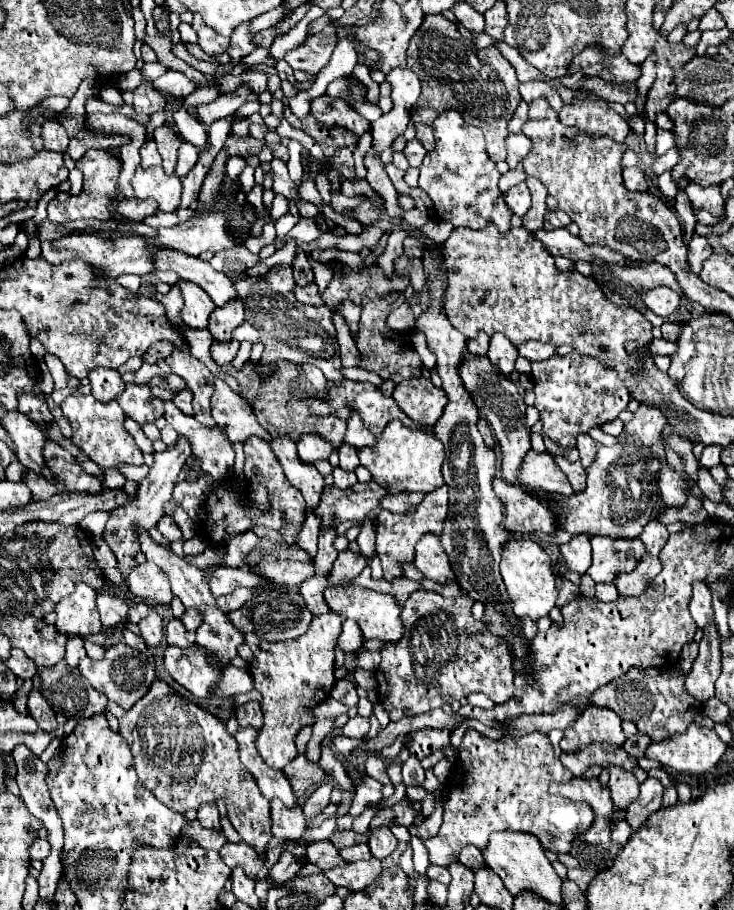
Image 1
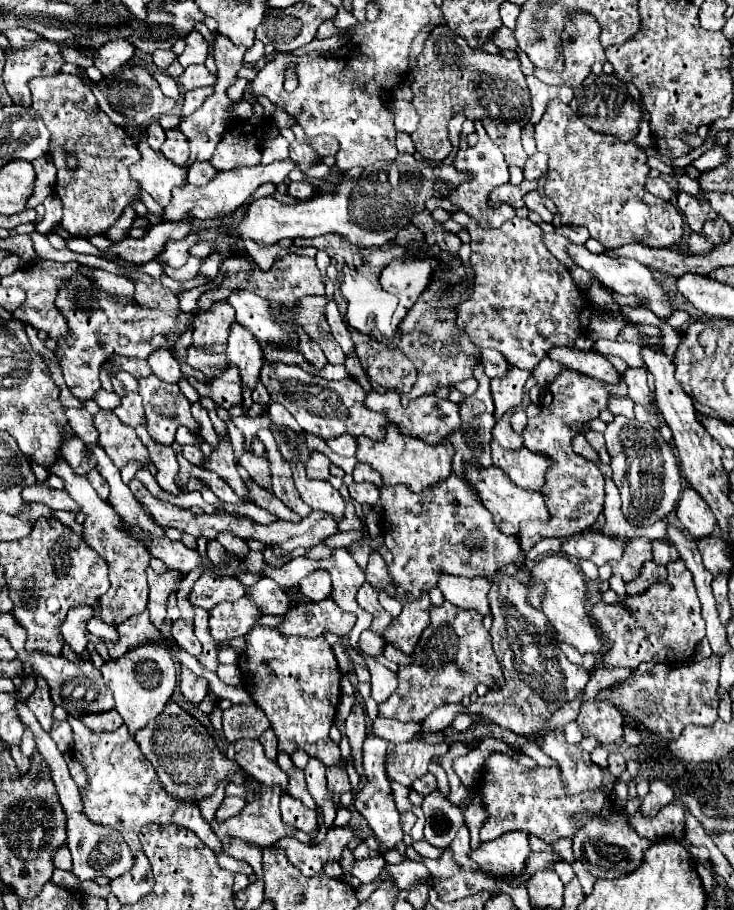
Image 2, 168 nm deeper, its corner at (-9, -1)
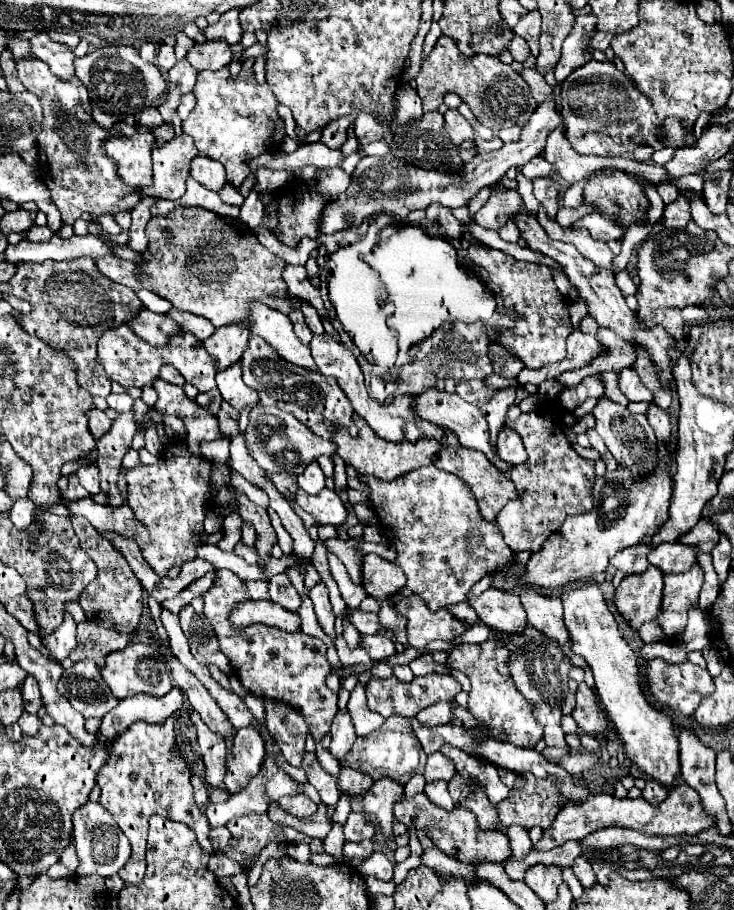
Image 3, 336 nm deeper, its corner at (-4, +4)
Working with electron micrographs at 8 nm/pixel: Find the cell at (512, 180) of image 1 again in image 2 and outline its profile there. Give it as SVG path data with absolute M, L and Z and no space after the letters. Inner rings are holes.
M522 181L520 185L512 185L512 183L506 183L506 185L500 185L496 187L492 193L490 193L490 205L512 205L514 209L518 207L524 207L524 201L522 197L530 191L534 191L538 185L538 181Z

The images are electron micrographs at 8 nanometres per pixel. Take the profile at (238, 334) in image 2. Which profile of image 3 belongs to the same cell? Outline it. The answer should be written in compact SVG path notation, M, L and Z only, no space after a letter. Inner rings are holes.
M233 364L221 372L217 372L217 388L221 396L231 402L237 410L241 410L245 404L255 406L259 402L253 388L249 388L241 378L241 364Z

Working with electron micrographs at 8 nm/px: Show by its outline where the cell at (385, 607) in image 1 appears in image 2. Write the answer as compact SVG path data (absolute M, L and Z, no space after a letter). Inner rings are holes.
M424 593L420 599L404 605L402 613L384 629L384 639L386 643L398 647L400 651L404 651L406 655L410 655L420 637L422 631L428 627L428 611L430 611L432 603L428 593Z

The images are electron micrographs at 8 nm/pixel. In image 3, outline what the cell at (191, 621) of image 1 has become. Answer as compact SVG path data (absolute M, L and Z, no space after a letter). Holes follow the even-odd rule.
M245 600L235 604L229 614L229 622L237 630L255 622L269 624L287 632L295 632L301 628L301 620L297 614L287 612L269 600Z

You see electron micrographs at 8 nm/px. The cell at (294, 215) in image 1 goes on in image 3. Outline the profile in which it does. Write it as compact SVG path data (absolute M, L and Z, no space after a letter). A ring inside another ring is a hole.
M149 290L137 292L137 296L141 298L141 302L145 304L145 308L147 308L147 310L157 312L157 314L165 314L167 310L171 310L171 308L173 308L173 304L169 304L169 300L161 298L161 296L155 296L155 294L153 294L153 292L149 292Z

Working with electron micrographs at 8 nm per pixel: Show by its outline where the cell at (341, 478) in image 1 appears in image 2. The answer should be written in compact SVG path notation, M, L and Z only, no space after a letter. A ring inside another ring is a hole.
M352 483L350 487L348 487L348 491L350 491L350 497L356 501L356 503L360 503L360 505L370 505L370 507L374 507L376 503L378 503L378 499L380 499L380 491L376 491L378 487L374 487L372 483Z

